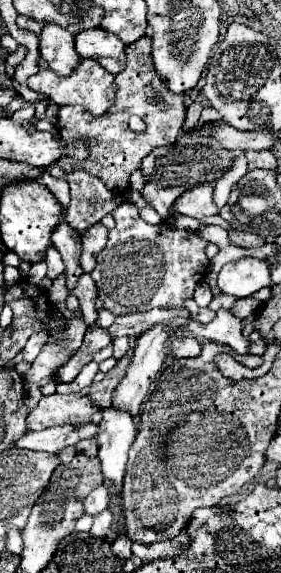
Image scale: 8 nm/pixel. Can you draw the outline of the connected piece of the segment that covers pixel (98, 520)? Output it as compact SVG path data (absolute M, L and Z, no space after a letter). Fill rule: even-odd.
M104 510L104 512L96 514L96 516L94 516L94 524L92 524L90 534L96 536L96 538L102 538L102 534L108 532L110 522L112 522L112 512L110 512L110 510Z

